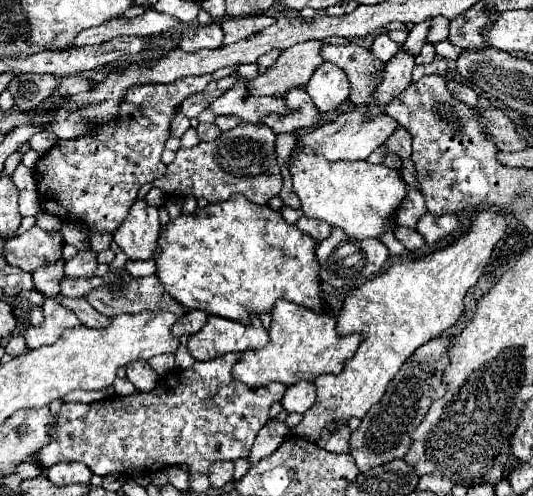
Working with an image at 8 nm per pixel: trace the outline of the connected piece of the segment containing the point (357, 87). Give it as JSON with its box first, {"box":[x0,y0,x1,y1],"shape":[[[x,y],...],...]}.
{"box":[321,42,383,104],"shape":[[[355,42],[323,46],[321,56],[345,70],[351,86],[351,102],[371,104],[377,100],[377,86],[383,82],[383,62],[379,62],[369,50]]]}

